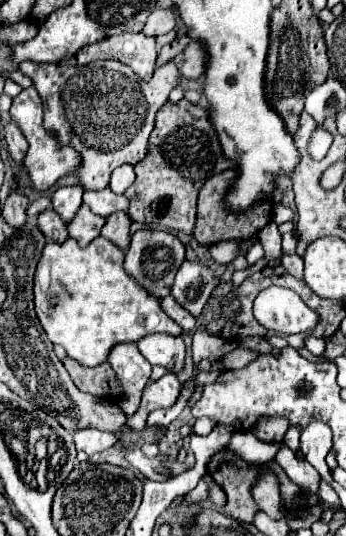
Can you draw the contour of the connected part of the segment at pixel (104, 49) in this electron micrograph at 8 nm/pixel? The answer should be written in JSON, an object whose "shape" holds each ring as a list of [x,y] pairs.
{"shape":[[[124,32],[118,36],[104,38],[102,42],[84,46],[78,50],[76,60],[78,64],[88,64],[94,60],[120,60],[128,64],[142,80],[150,80],[154,74],[156,64],[156,38],[148,38],[142,32]]]}

